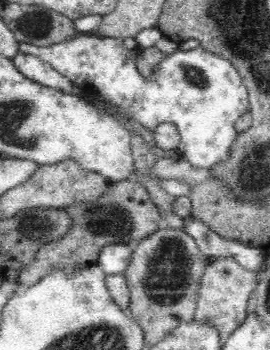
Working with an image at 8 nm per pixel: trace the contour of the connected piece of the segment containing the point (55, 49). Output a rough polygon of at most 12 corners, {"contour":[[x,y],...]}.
{"contour":[[136,38],[21,43],[85,93],[210,170],[230,157],[248,88],[223,57],[177,49],[143,77]]}

